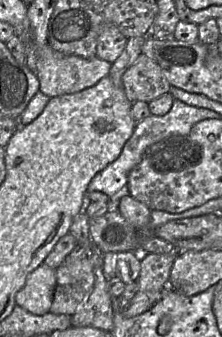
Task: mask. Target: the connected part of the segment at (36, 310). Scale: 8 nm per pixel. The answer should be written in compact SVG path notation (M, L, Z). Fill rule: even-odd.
M42 264L33 270L24 286L16 293L16 305L35 314L50 312L56 287L56 269Z

